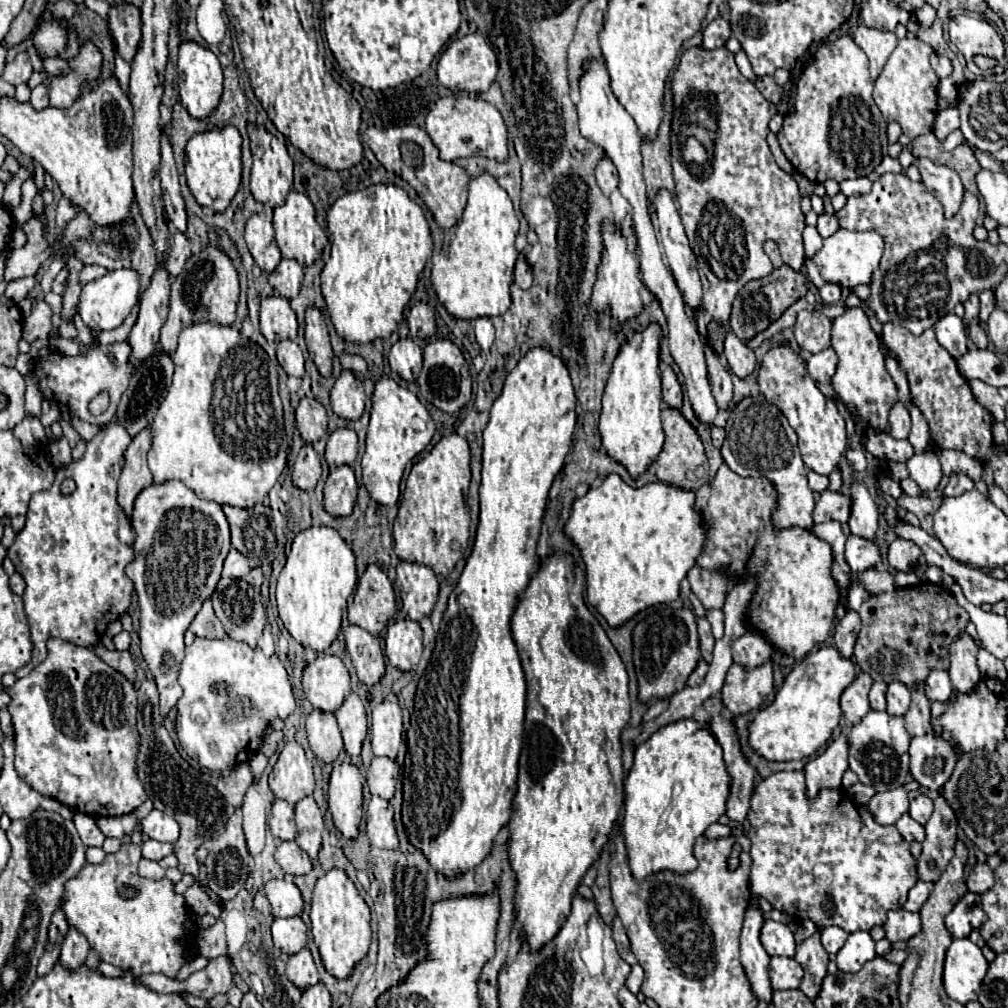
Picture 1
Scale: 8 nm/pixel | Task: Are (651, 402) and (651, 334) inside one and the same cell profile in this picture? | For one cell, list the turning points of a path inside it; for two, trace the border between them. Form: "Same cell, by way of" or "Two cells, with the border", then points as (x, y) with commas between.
Same cell, by way of (648, 368)

